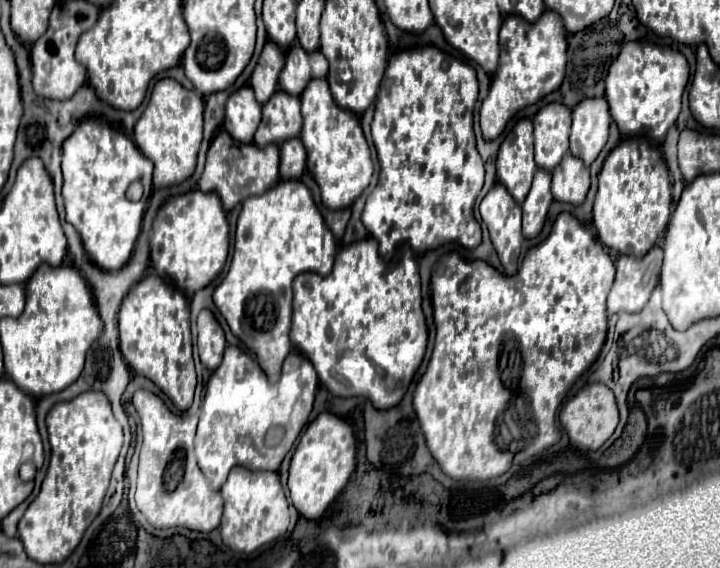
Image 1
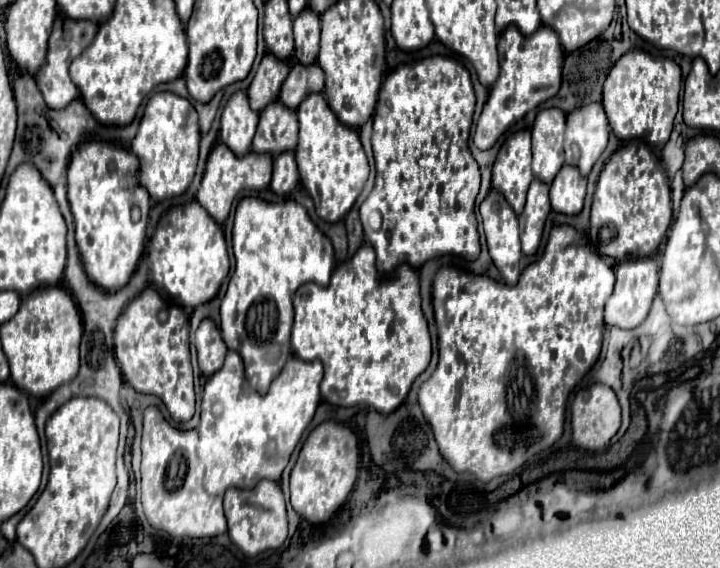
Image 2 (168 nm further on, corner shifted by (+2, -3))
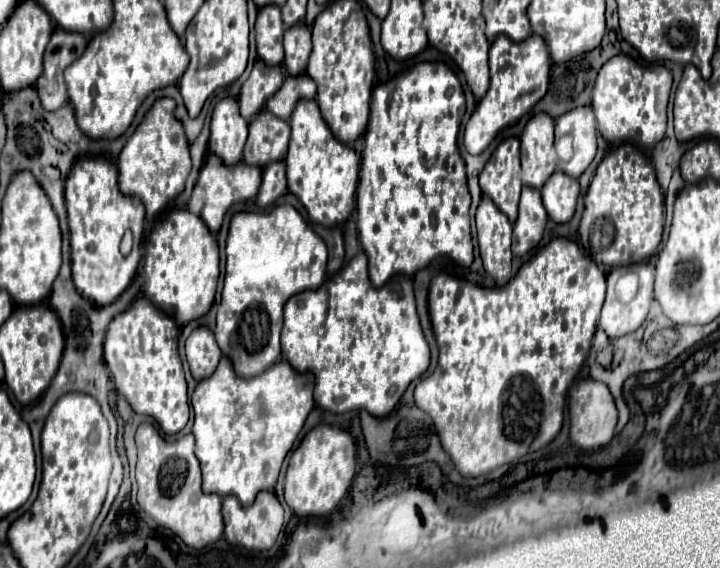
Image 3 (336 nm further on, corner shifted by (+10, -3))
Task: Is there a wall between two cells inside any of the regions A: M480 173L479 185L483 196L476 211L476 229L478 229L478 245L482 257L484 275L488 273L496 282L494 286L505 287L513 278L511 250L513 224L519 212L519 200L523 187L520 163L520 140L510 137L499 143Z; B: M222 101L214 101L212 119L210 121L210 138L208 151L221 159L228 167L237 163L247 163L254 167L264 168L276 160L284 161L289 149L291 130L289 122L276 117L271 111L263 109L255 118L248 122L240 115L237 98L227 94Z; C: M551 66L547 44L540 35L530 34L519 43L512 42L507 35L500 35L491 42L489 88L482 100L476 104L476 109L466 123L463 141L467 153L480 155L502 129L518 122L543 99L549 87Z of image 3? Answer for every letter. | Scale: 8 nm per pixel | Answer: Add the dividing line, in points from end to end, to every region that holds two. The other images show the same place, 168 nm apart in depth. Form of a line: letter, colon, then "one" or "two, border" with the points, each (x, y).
A: two, border (483, 196), (486, 195), (512, 224)
B: two, border (249, 122), (248, 133), (242, 150), (243, 161)
C: one

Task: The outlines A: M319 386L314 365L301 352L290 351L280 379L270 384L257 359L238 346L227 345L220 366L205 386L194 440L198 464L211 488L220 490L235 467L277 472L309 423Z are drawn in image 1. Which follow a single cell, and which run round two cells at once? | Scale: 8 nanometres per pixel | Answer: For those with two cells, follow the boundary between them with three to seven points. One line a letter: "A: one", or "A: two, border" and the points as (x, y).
A: one

